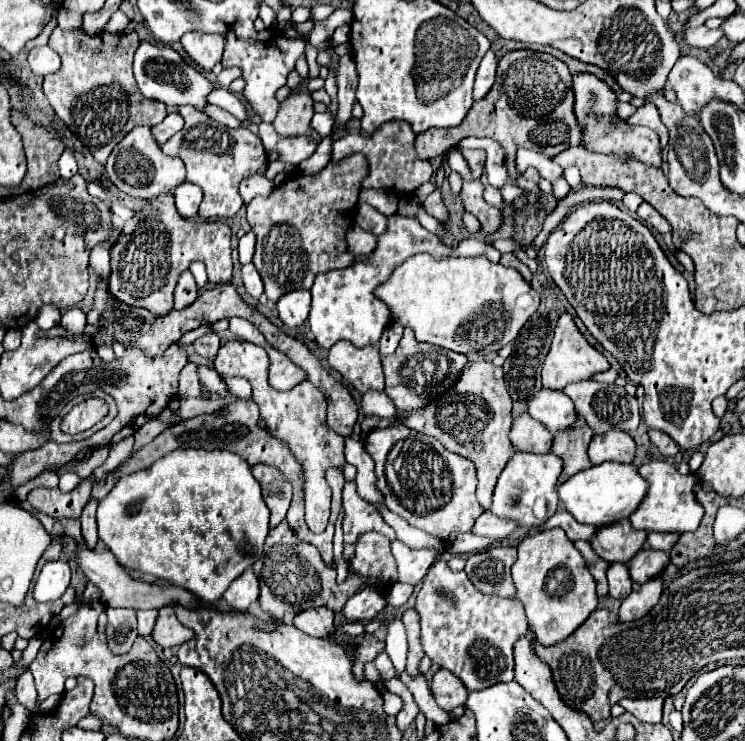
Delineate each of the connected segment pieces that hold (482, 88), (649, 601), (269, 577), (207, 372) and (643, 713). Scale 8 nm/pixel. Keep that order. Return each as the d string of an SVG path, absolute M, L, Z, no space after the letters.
M488 51L484 55L484 59L480 61L480 67L478 67L478 73L476 73L476 83L474 83L474 101L478 99L484 99L488 95L488 91L492 89L494 85L494 75L498 66L498 59L492 51Z
M656 577L656 579L650 579L648 583L644 583L640 587L640 591L630 593L622 601L622 607L618 611L620 621L634 621L634 619L640 619L642 615L646 615L658 603L660 593L662 593L662 577Z
M286 521L270 529L264 545L264 555L254 563L254 573L260 581L262 611L280 621L290 621L296 613L320 605L326 605L332 611L342 611L344 603L366 587L358 575L350 575L342 585L336 585L336 565L324 565L318 549L310 543L300 541Z
M200 365L200 367L198 367L198 375L200 375L200 381L202 381L202 383L206 385L206 389L208 389L208 391L202 395L204 399L208 399L208 393L210 393L210 391L220 393L222 397L228 395L224 381L220 379L220 375L218 375L214 369L210 369L210 367L206 367L206 365Z
M620 699L620 705L632 713L636 719L644 723L660 723L662 721L662 699Z

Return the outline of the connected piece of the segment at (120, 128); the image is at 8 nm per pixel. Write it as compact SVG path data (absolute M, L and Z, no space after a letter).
M60 27L52 31L50 41L48 41L48 45L62 57L62 67L54 75L44 77L44 95L50 101L56 115L90 149L94 159L102 165L106 163L110 151L118 145L118 139L126 135L126 131L132 131L138 125L154 127L168 113L162 103L146 99L136 87L136 81L132 75L132 57L134 57L134 51L138 49L138 43L140 43L138 33L106 33L104 31L98 35L88 35L86 31L64 31Z

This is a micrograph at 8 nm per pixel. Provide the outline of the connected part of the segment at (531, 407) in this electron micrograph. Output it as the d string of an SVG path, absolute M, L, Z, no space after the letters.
M540 389L528 403L528 413L540 421L548 431L570 429L576 419L574 403L554 389Z

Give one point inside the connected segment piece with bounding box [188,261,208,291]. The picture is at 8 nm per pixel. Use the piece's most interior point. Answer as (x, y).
(197, 269)

